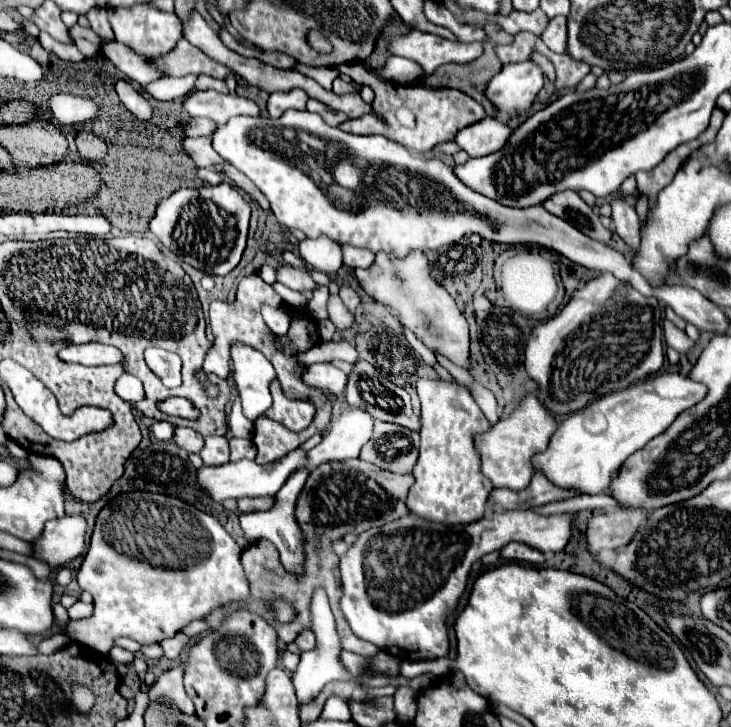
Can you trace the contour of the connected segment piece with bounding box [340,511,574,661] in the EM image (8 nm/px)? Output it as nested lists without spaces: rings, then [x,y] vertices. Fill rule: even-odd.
[[[504,511],[488,513],[480,521],[468,525],[442,525],[426,521],[416,515],[406,515],[390,525],[368,529],[358,535],[358,541],[340,559],[340,575],[344,595],[340,599],[340,609],[346,615],[350,629],[356,637],[378,645],[388,655],[398,661],[424,661],[448,655],[448,629],[446,617],[456,607],[460,595],[466,589],[468,571],[486,553],[502,549],[510,541],[526,543],[534,549],[562,551],[572,537],[574,513],[560,515],[536,515],[534,511]]]

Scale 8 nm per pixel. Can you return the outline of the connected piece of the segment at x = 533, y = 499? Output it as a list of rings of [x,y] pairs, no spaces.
[[[536,471],[532,477],[532,483],[522,491],[512,489],[494,489],[490,493],[488,505],[494,505],[496,509],[530,509],[534,505],[546,505],[554,501],[564,501],[568,497],[576,497],[580,491],[576,489],[560,489],[552,481],[546,479],[544,473]]]

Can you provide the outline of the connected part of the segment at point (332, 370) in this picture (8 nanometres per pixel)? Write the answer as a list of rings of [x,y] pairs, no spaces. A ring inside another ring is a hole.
[[[318,363],[318,365],[310,365],[306,375],[304,375],[304,381],[308,385],[314,385],[314,387],[320,387],[320,389],[328,389],[332,391],[334,395],[342,393],[344,387],[346,387],[346,373],[340,371],[338,367],[334,365],[324,365],[324,363]]]

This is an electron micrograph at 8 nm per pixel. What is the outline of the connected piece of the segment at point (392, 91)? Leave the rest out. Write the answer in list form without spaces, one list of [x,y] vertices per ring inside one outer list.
[[[360,61],[343,63],[337,69],[340,73],[351,77],[357,84],[372,87],[372,91],[376,93],[374,103],[372,103],[372,113],[362,115],[360,119],[348,119],[346,123],[340,125],[340,129],[346,133],[358,133],[358,135],[380,133],[380,135],[390,137],[392,141],[398,141],[400,145],[404,145],[410,151],[428,153],[438,143],[452,141],[458,129],[468,127],[486,117],[482,105],[458,89],[446,89],[446,87],[444,89],[428,89],[422,85],[416,85],[416,87],[394,85],[390,81],[378,79],[374,72],[367,69]]]

